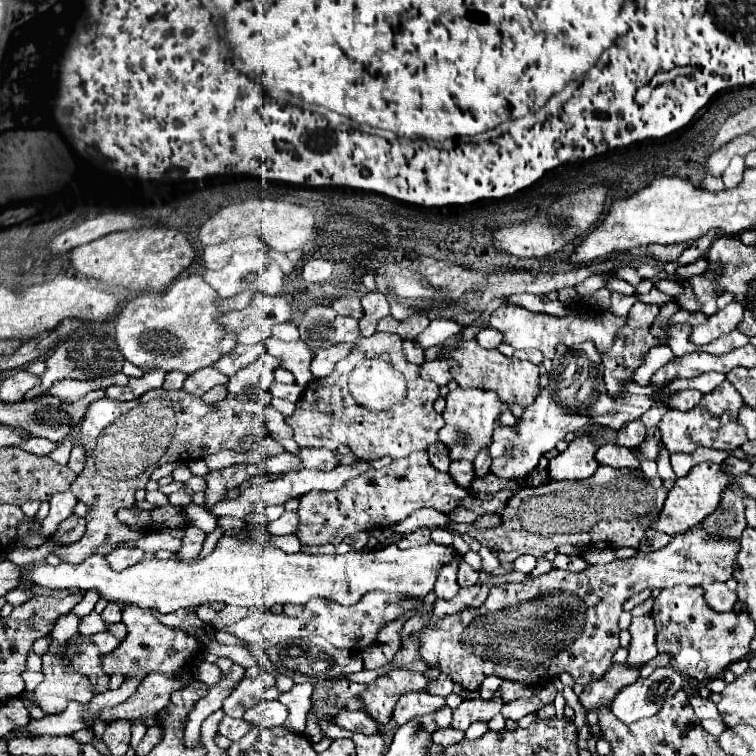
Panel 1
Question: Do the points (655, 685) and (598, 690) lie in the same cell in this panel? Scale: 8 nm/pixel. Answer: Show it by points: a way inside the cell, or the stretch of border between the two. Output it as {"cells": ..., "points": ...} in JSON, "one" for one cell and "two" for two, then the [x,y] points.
{"cells":"two","points":[[609,705],[612,703],[612,700],[623,690],[623,687],[626,687],[631,683],[635,683],[635,681],[640,676]]}

